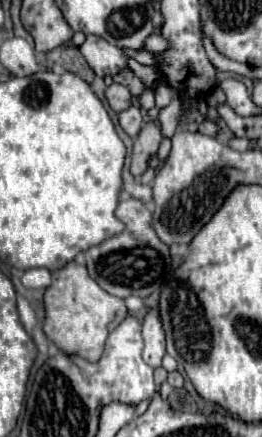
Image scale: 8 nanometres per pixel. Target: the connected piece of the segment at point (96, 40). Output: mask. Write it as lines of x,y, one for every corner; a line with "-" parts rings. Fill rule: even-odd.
89,35
85,39
85,51
83,51
85,61
89,67
99,75
117,75
123,69
129,69
129,57
125,51
109,45
105,39
99,35

